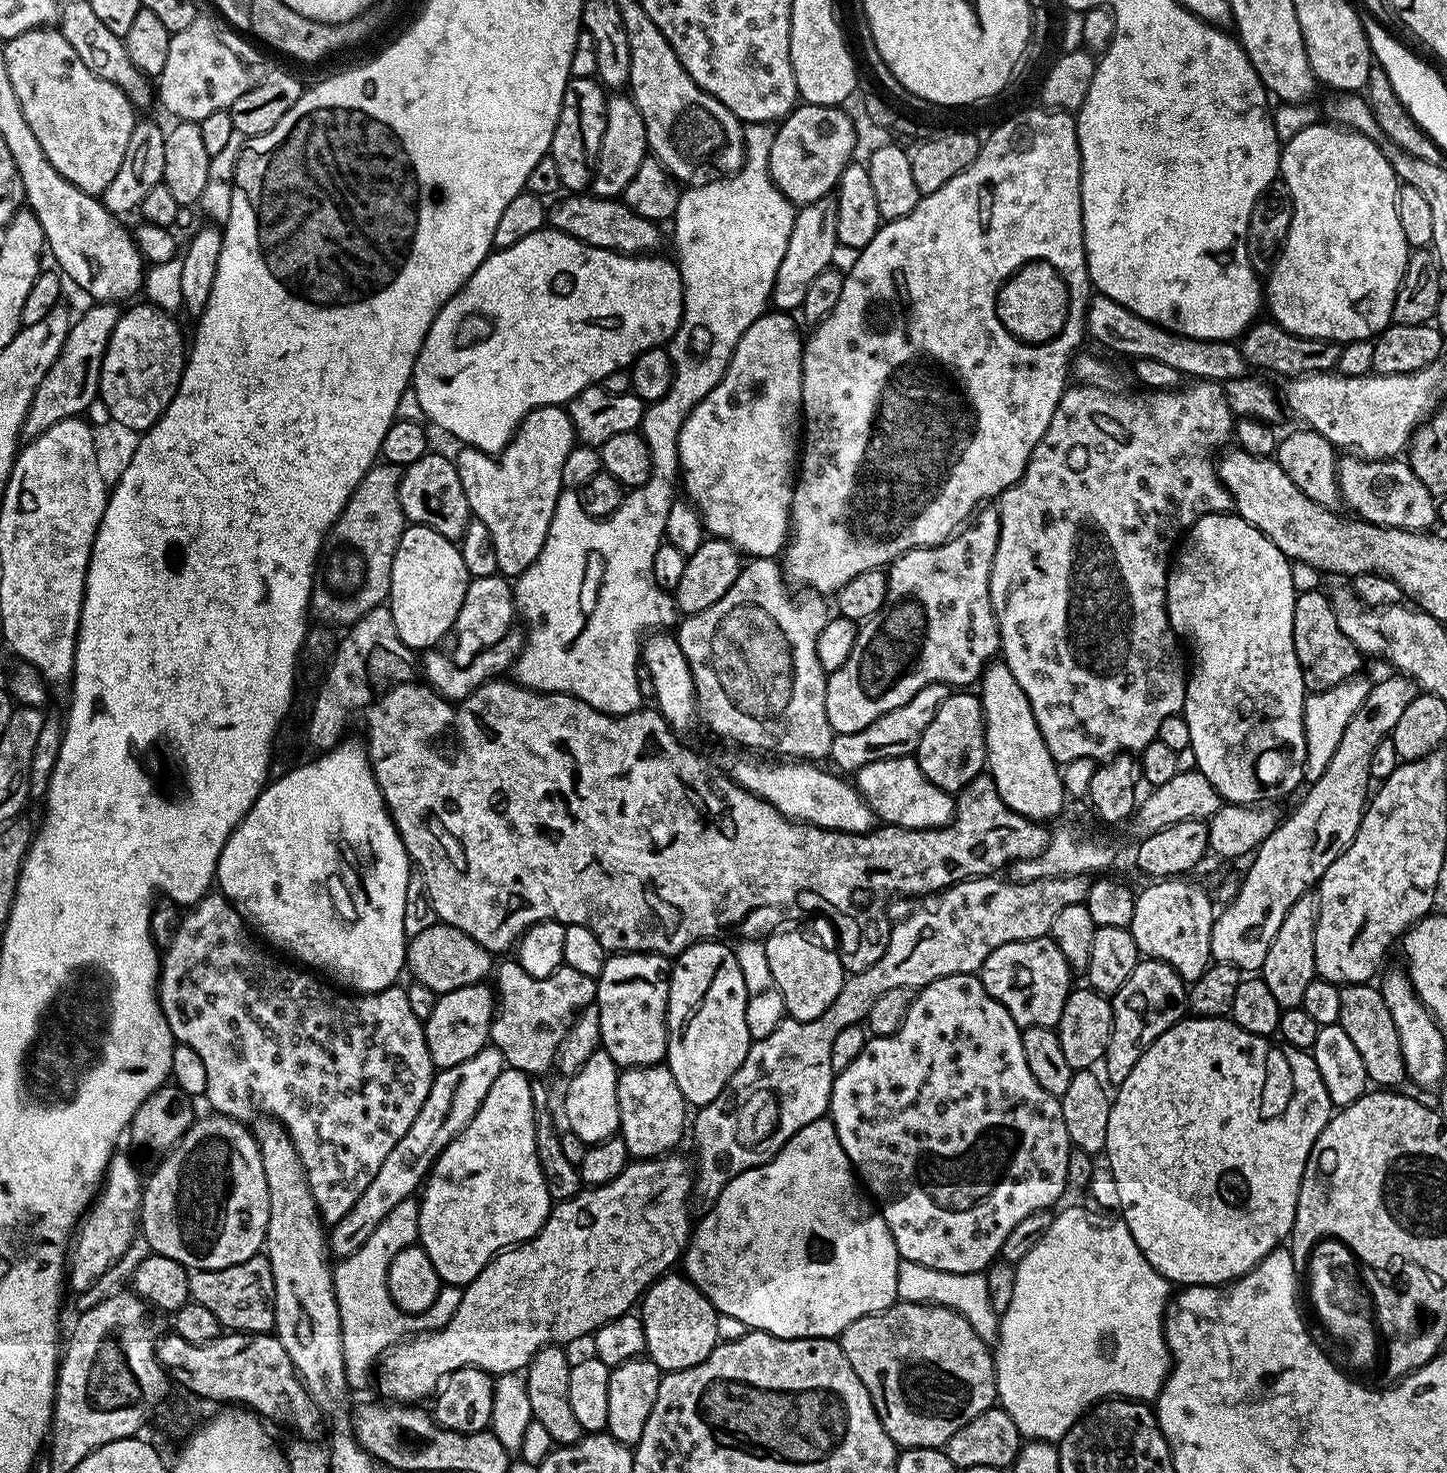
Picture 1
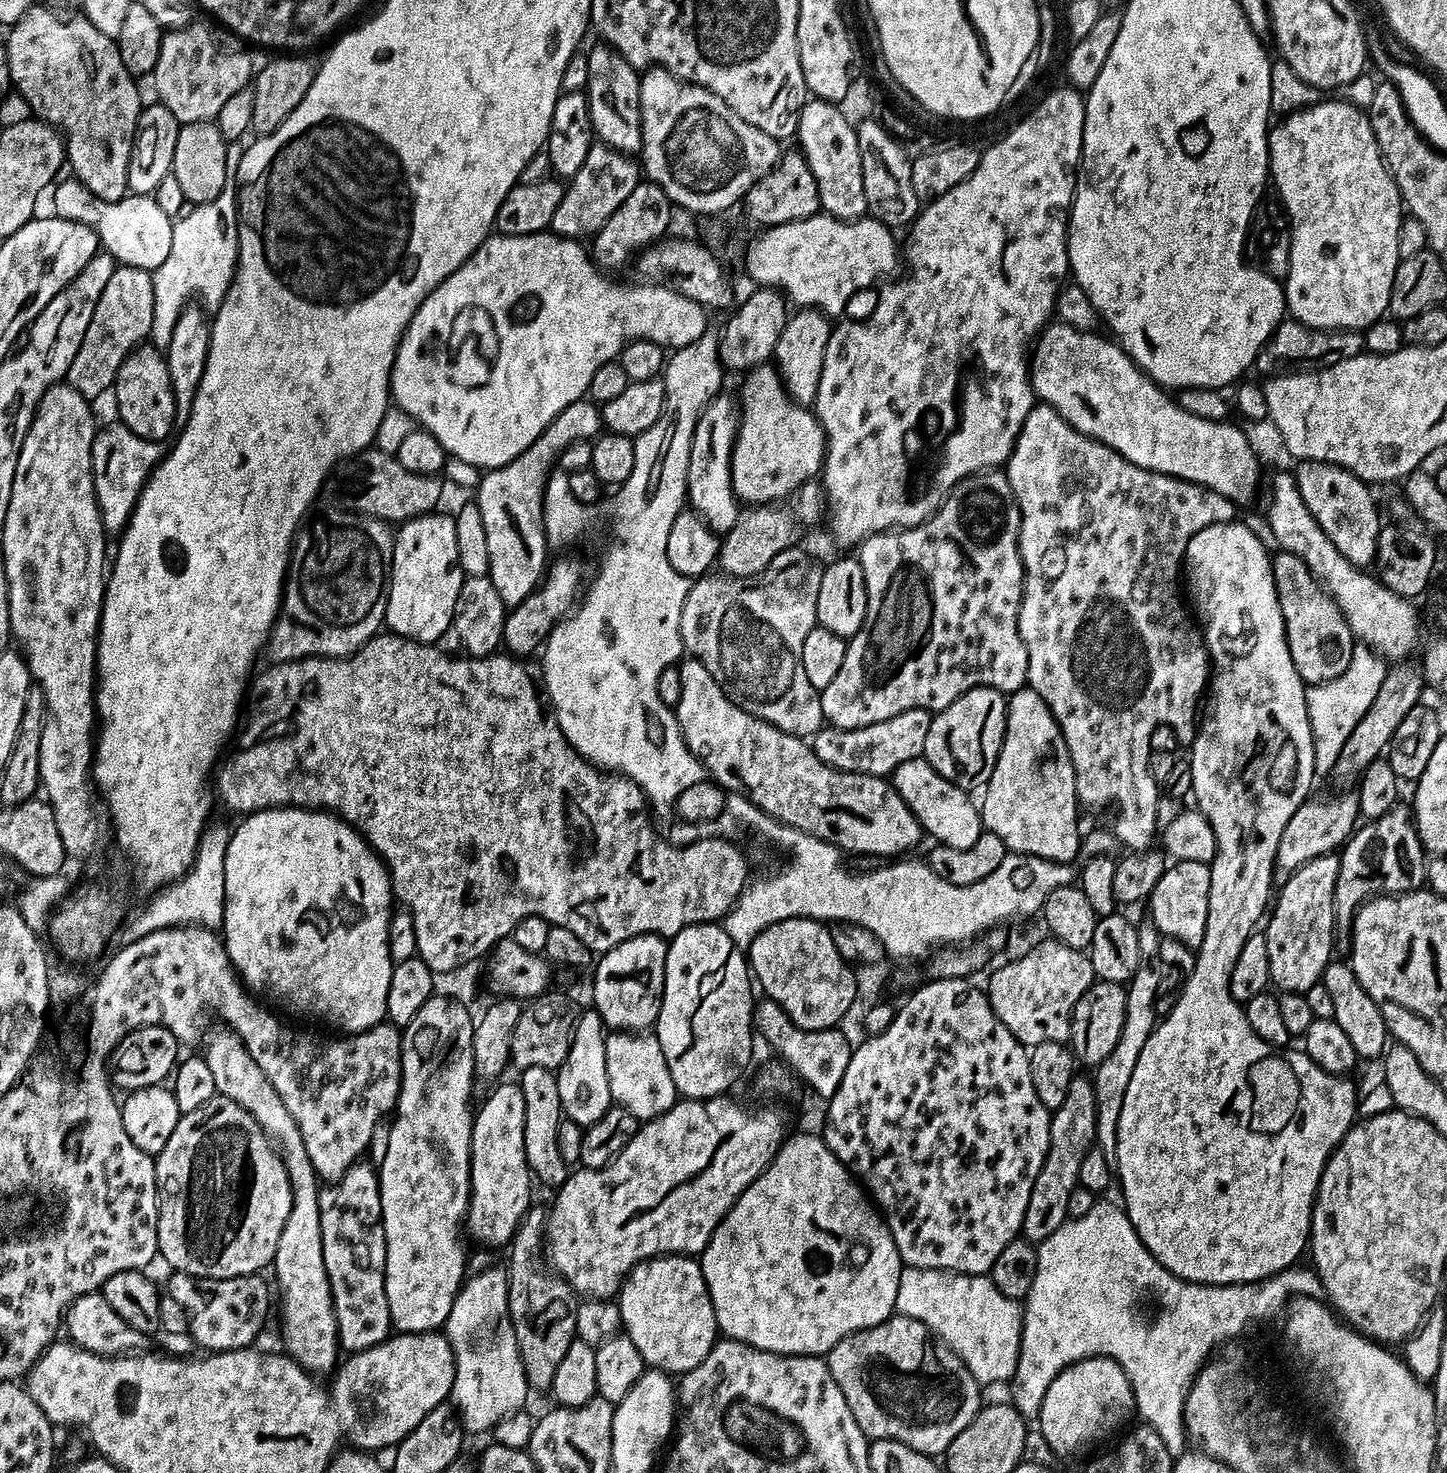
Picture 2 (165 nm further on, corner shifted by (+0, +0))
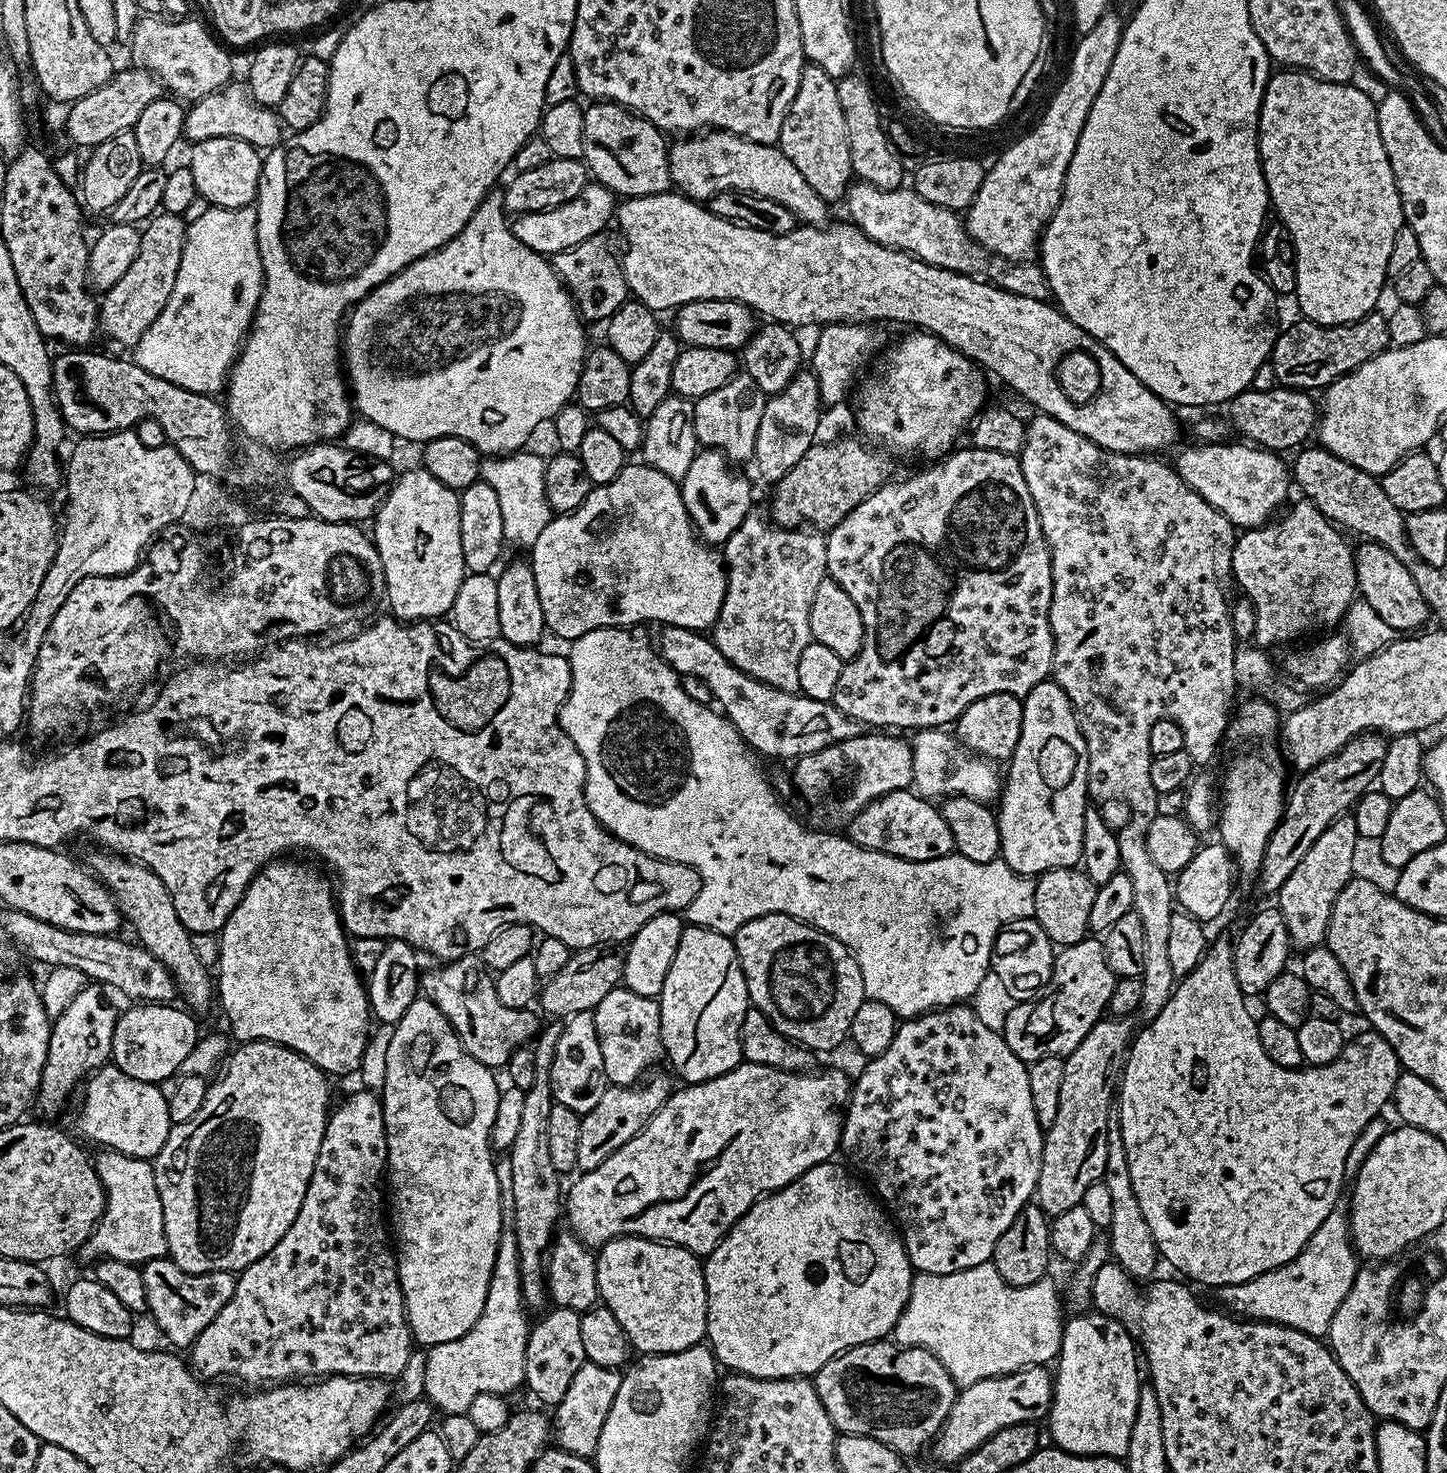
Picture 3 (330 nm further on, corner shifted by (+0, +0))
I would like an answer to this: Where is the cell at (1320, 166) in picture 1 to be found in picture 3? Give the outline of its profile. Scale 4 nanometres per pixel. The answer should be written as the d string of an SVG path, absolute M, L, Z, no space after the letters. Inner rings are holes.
M1276 70L1269 75L1264 88L1264 97L1260 107L1260 165L1266 178L1268 198L1274 212L1277 212L1279 223L1288 230L1292 246L1296 249L1296 291L1294 301L1300 307L1299 315L1316 324L1355 324L1377 307L1384 280L1389 279L1388 263L1394 238L1404 224L1404 211L1400 205L1398 186L1394 182L1394 170L1390 170L1390 158L1386 158L1386 146L1382 146L1382 134L1378 134L1376 117L1377 101L1366 98L1355 83L1339 84L1319 80L1308 72L1299 70Z

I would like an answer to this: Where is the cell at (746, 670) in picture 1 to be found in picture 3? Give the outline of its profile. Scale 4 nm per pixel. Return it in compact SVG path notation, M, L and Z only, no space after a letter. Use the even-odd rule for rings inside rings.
M756 515L746 517L742 526L738 526L738 530L734 530L734 534L730 534L730 538L722 545L722 552L726 557L728 589L710 638L718 646L718 650L722 650L724 657L746 675L778 690L800 692L798 658L802 658L802 650L813 643L810 606L814 602L818 586L828 576L828 542L823 531L801 530L796 526L773 526L767 519L764 521Z

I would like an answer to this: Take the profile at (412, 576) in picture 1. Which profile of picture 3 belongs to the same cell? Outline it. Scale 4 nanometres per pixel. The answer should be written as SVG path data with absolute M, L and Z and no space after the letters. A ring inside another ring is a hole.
M422 466L413 472L404 472L395 477L387 498L380 503L374 517L374 543L382 558L386 604L392 607L391 615L401 622L432 622L451 613L458 586L466 575L462 558L462 534L460 533L460 497L457 489L446 486L434 478Z

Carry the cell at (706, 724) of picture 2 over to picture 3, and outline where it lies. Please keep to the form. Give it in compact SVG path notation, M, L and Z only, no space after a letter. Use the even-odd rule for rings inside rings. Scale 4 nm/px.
M900 788L867 804L848 821L846 835L863 848L914 862L930 862L956 852L954 834L950 834L950 826L946 826L946 818L942 818L939 807L908 788Z

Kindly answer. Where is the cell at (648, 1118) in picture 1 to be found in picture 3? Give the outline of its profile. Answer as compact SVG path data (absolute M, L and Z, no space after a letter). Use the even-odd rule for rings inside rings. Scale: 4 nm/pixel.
M621 986L610 990L610 994L606 994L602 1002L598 1002L592 1017L598 1042L602 1046L602 1066L608 1075L609 1085L635 1084L649 1071L647 1068L656 1059L661 1059L664 1043L660 1037L659 999L634 994L630 989Z

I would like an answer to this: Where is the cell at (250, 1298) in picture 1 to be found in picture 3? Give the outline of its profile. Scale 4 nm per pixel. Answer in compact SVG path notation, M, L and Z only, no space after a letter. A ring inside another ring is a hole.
M170 1258L150 1260L142 1268L147 1315L152 1315L154 1323L160 1327L160 1332L169 1340L171 1347L176 1350L191 1349L192 1343L218 1318L218 1310L230 1302L236 1289L236 1276L231 1272L203 1272L190 1274L184 1272Z

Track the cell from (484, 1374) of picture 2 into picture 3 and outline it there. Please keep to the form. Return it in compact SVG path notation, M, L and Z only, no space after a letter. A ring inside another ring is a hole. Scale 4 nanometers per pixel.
M506 1154L499 1155L495 1164L495 1173L498 1175L499 1186L499 1204L502 1210L502 1230L499 1236L498 1254L495 1255L494 1271L490 1278L490 1290L486 1294L486 1306L482 1306L482 1314L478 1318L478 1322L474 1322L474 1326L470 1326L470 1330L466 1330L466 1334L462 1334L462 1338L454 1338L454 1342L442 1342L441 1344L433 1344L427 1349L426 1358L426 1372L425 1372L425 1386L423 1395L432 1404L433 1409L443 1411L447 1415L462 1415L467 1413L470 1402L474 1402L474 1398L478 1398L478 1394L494 1394L498 1393L503 1396L510 1395L509 1393L522 1388L525 1380L526 1372L526 1346L528 1345L528 1333L530 1331L530 1320L527 1320L528 1314L524 1302L524 1295L521 1294L521 1268L520 1259L518 1258L518 1244L517 1244L517 1231L515 1227L515 1201L514 1189L511 1182L511 1165L510 1160Z

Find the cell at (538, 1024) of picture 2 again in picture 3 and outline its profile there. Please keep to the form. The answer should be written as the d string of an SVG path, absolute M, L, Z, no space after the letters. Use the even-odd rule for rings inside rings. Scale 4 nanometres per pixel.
M468 953L436 967L440 968L427 969L421 975L421 993L445 1014L463 1048L475 1061L493 1070L503 1069L518 1049L536 1040L542 1021L528 1012L532 1010L507 1008L504 1005L496 993L495 977L485 970L483 959L477 953Z

